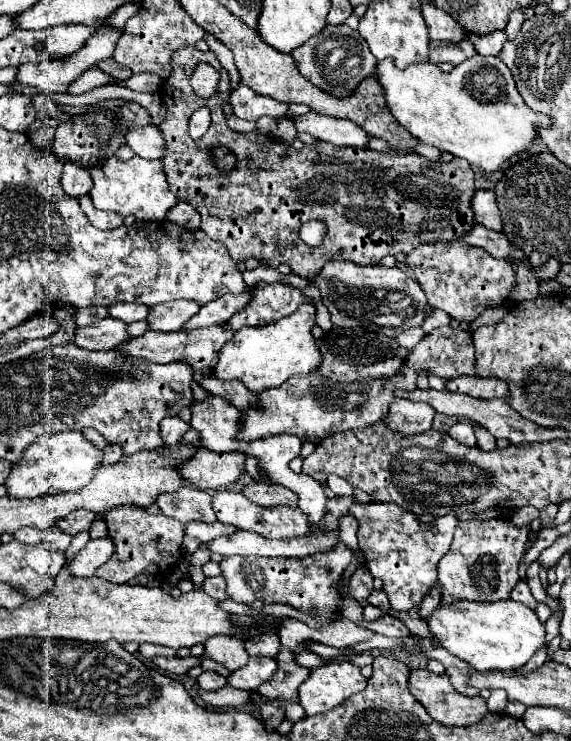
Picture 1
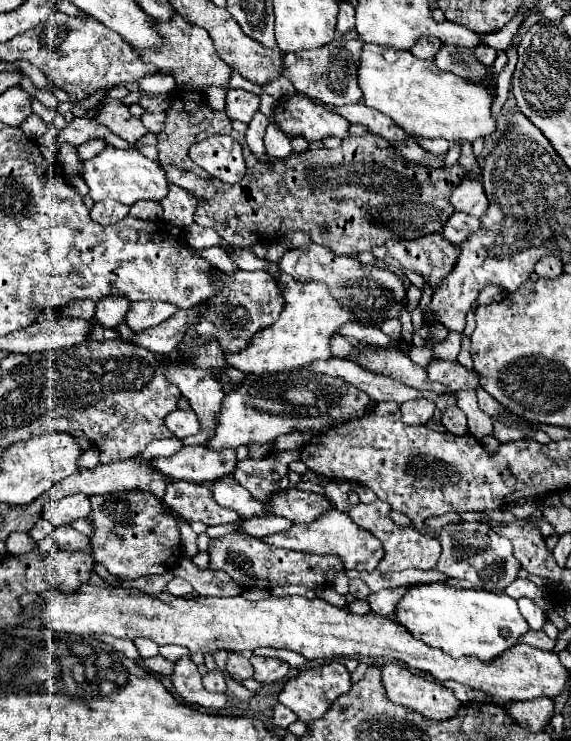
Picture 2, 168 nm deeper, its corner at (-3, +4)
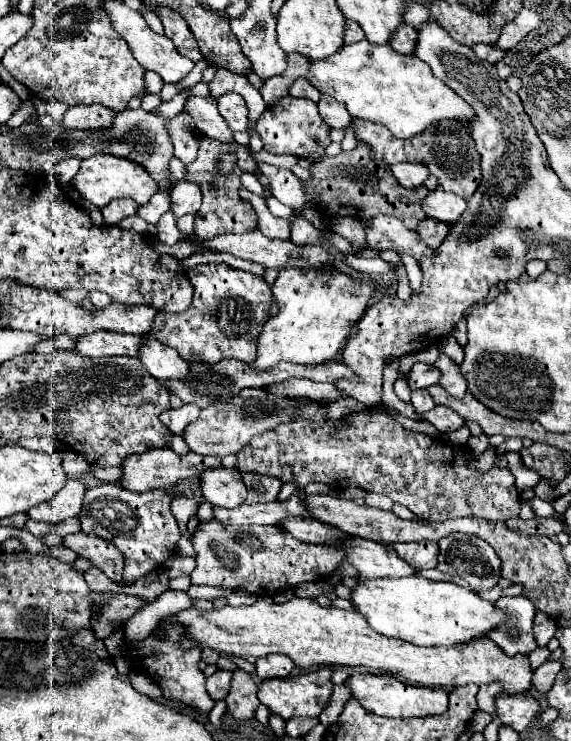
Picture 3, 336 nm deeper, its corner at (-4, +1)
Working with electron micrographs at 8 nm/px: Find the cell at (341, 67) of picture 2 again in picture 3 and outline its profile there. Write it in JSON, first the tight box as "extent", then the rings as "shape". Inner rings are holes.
{"extent":[319,96,351,130],"shape":[[[321,96],[319,114],[321,114],[321,118],[325,120],[325,124],[329,128],[345,130],[349,126],[349,122],[351,122],[351,116],[349,116],[347,108],[341,102],[337,102],[335,98],[329,98],[329,96]]]}

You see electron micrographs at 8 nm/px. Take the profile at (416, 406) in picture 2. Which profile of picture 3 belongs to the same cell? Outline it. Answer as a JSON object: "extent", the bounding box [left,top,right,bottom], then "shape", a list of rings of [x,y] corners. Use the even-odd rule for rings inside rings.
{"extent":[411,388,435,414],"shape":[[[421,388],[421,390],[413,390],[413,392],[411,392],[411,404],[415,406],[415,410],[417,410],[419,414],[423,414],[423,412],[431,410],[431,406],[435,406],[431,394],[429,394],[425,388]]]}

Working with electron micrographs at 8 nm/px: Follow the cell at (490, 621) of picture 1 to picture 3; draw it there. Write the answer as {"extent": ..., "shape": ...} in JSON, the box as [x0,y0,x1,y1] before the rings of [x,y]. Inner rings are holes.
{"extent":[349,576,505,646],"shape":[[[421,576],[379,580],[359,578],[349,600],[373,630],[417,646],[453,646],[469,642],[473,638],[487,636],[491,628],[505,622],[501,610],[471,590],[449,582],[433,582]]]}

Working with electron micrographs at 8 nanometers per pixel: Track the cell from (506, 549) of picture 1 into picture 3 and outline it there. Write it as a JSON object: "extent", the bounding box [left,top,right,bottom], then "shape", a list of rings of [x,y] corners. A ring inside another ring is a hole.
{"extent":[437,534,501,594],"shape":[[[451,534],[439,542],[439,564],[437,570],[461,576],[471,590],[477,594],[481,590],[489,590],[497,584],[501,578],[501,560],[495,554],[495,550],[481,538],[477,536],[467,536],[467,534]]]}

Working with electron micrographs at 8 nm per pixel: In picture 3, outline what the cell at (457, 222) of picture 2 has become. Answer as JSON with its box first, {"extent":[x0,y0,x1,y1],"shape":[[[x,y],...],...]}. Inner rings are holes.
{"extent":[417,218,449,248],"shape":[[[427,218],[427,220],[417,228],[419,238],[421,238],[429,248],[437,248],[437,246],[443,242],[443,238],[447,236],[447,232],[449,232],[449,224],[437,222],[437,220],[433,220],[433,218]]]}

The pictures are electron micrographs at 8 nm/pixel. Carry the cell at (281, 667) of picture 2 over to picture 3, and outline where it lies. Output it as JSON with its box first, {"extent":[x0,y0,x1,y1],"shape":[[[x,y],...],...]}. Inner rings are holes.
{"extent":[255,654,293,680],"shape":[[[269,654],[257,660],[255,664],[255,672],[261,680],[269,680],[269,678],[287,678],[289,672],[293,670],[293,662],[287,656],[281,654]]]}

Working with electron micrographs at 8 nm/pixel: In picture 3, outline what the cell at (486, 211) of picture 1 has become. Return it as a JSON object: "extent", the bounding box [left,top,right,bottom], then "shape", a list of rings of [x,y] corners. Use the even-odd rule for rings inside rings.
{"extent":[423,188,467,224],"shape":[[[435,188],[423,198],[425,214],[429,218],[435,218],[447,224],[457,222],[457,218],[465,212],[465,208],[467,208],[467,202],[463,198],[457,198],[455,194],[439,190],[439,188]]]}

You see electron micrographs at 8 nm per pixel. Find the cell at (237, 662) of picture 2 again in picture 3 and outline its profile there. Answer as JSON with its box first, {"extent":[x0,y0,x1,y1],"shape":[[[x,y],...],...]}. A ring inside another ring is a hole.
{"extent":[225,670,259,720],"shape":[[[235,670],[233,680],[231,680],[231,690],[229,690],[225,702],[227,702],[227,712],[235,720],[255,718],[259,700],[257,700],[257,684],[255,684],[253,676],[243,670]]]}

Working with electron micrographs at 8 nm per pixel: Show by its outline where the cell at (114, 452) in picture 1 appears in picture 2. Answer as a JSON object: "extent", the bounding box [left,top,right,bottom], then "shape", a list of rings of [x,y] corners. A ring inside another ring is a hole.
{"extent":[80,447,100,469],"shape":[[[90,447],[90,449],[86,449],[84,453],[82,453],[82,459],[80,459],[80,467],[84,469],[92,469],[92,467],[96,467],[98,465],[98,461],[100,461],[100,449],[98,447]]]}

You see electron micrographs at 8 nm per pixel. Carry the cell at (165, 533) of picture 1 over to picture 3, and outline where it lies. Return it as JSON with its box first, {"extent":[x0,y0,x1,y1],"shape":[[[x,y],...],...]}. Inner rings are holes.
{"extent":[79,484,181,584],"shape":[[[99,484],[85,492],[83,510],[79,512],[81,532],[111,540],[125,554],[127,564],[123,578],[131,584],[153,570],[161,570],[165,560],[175,552],[181,532],[171,514],[171,500],[167,490],[131,492],[119,484]]]}

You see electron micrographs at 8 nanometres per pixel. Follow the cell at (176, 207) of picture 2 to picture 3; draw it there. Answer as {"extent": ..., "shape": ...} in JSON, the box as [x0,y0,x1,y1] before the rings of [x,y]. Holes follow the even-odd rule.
{"extent":[171,182,201,218],"shape":[[[177,182],[171,192],[171,210],[179,218],[183,214],[197,214],[201,206],[201,188],[193,182]]]}

